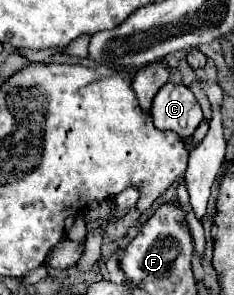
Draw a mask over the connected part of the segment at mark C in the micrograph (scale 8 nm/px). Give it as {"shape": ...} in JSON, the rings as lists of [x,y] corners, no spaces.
{"shape":[[[165,84],[153,98],[153,122],[159,130],[173,130],[181,138],[191,136],[203,120],[201,106],[197,104],[191,88],[185,84]]]}

